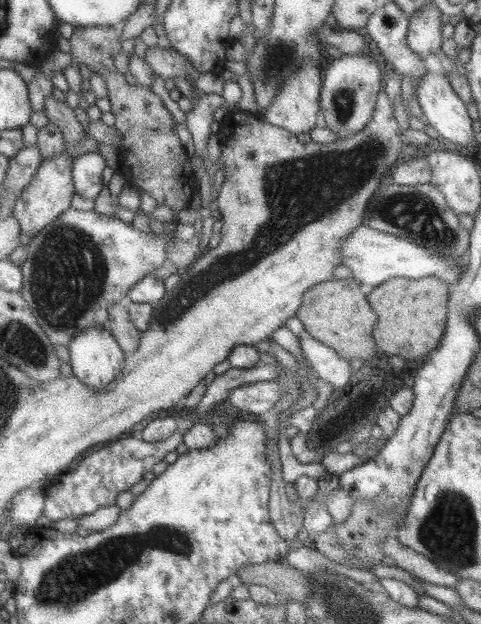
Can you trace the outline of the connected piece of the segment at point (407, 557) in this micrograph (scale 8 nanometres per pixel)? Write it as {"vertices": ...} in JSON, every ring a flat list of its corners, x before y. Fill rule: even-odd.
{"vertices":[[394,534,386,535,382,543,382,552,384,556,394,561,394,566,408,572,414,579,424,581,424,583,440,586,454,587,459,578,456,575,437,568,432,561,408,548,398,544]]}

